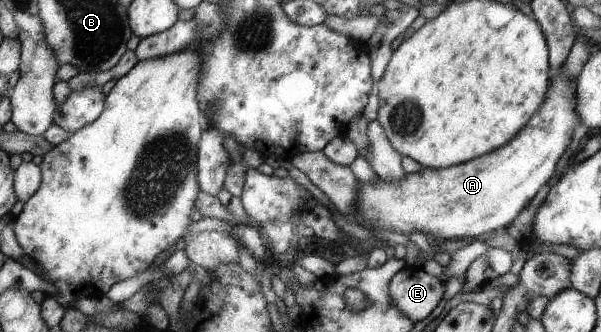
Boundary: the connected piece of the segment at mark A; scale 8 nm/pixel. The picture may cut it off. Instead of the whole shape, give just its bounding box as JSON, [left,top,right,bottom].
[359,65,579,242]

